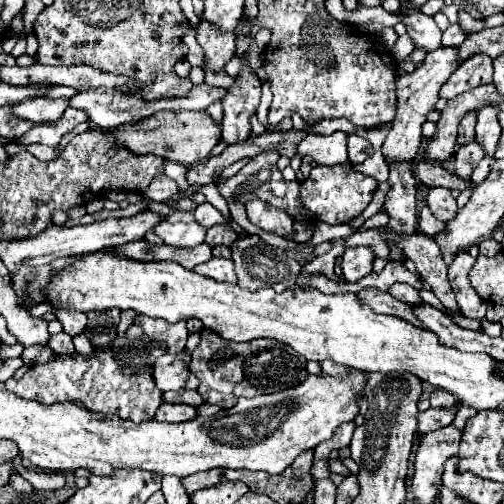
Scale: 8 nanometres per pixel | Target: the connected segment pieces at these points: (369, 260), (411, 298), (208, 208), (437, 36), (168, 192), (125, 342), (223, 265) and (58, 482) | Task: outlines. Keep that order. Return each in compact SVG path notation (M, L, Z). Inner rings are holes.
M357 246L357 248L347 248L343 252L343 262L341 262L341 268L343 268L343 276L347 282L357 282L361 280L363 276L367 276L369 272L373 272L373 260L375 260L375 254L371 248L367 246Z
M393 284L393 286L389 288L389 292L391 292L397 300L401 300L401 302L405 302L405 304L421 302L417 290L415 290L413 286L409 286L409 284Z
M209 202L199 204L194 210L193 215L196 221L206 228L214 226L216 223L225 223L225 219L222 214Z
M403 10L403 14L407 14L407 34L411 36L415 48L425 48L431 52L441 46L441 30L431 16L421 14L419 10Z
M163 174L161 178L157 178L157 182L151 182L151 186L149 186L149 190L145 192L145 196L149 196L149 198L155 200L155 202L167 202L167 200L171 200L177 192L179 192L177 184Z
M129 326L125 336L117 336L113 340L113 350L97 348L91 358L83 358L79 354L59 356L53 362L29 366L21 380L11 378L5 382L5 388L21 398L41 404L75 402L97 414L117 414L123 420L143 422L151 420L157 406L163 402L163 392L157 390L151 378L151 366L161 354L163 346L149 342L149 338L141 334L139 326Z
M211 258L209 262L197 266L195 272L201 276L209 276L217 282L237 282L237 276L233 272L233 260L225 258Z
M17 468L17 472L39 492L55 492L65 486L65 476L61 472L41 472L33 468Z

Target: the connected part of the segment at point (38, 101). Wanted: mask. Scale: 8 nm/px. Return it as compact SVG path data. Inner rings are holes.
M37 96L37 98L29 98L29 100L13 104L11 110L17 118L29 120L29 122L53 122L53 120L61 118L61 114L65 112L67 106L69 106L67 98L51 100L51 98Z

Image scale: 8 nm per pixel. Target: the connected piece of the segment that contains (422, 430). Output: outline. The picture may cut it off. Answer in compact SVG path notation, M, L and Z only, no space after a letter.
M429 408L425 412L419 412L417 414L417 434L425 436L425 434L429 434L433 430L449 426L453 422L453 418L455 418L455 412L457 412L457 408L453 408L453 410Z

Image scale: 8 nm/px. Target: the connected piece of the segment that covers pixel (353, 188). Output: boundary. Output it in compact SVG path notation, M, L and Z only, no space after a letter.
M349 162L337 166L315 166L309 174L309 180L301 184L301 200L309 214L313 214L317 220L327 224L345 224L369 206L377 184L379 182L375 178L357 172Z

